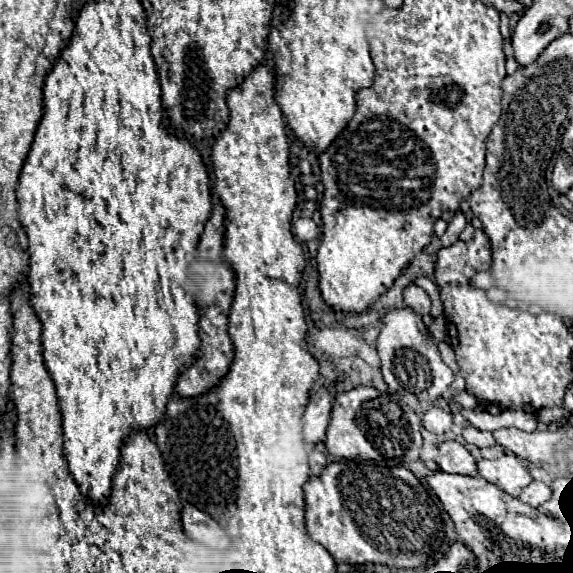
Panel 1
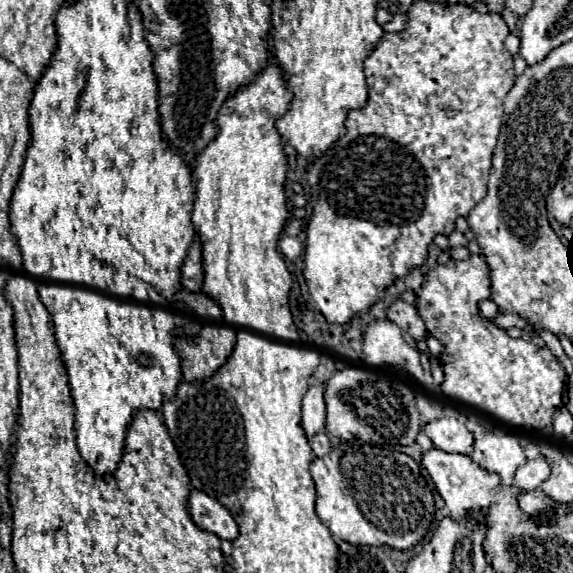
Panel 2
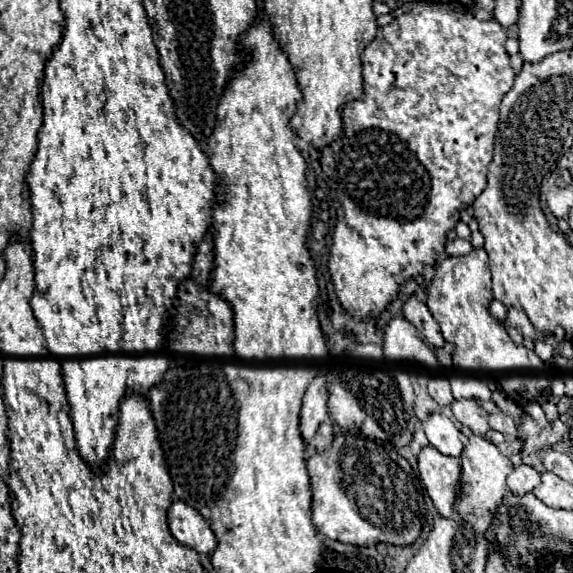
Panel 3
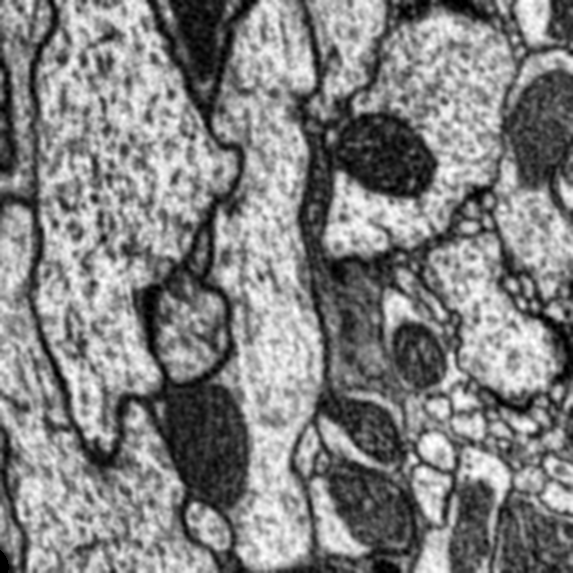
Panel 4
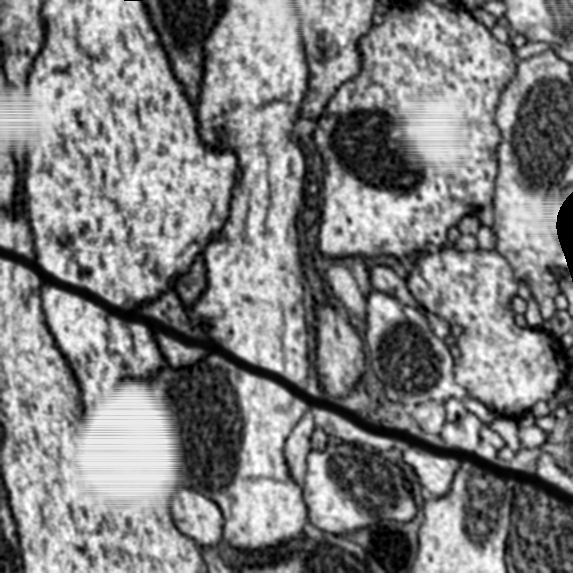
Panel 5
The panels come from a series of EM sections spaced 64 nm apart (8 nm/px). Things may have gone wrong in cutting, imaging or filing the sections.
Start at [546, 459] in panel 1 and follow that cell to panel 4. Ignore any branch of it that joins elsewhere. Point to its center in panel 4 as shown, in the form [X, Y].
[496, 428]

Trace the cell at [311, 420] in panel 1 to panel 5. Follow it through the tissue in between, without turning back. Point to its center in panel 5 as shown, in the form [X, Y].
[298, 447]

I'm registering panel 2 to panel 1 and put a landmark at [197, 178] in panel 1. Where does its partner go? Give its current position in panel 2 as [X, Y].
[179, 202]

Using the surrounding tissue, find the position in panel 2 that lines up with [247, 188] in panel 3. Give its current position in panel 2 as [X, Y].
[231, 197]

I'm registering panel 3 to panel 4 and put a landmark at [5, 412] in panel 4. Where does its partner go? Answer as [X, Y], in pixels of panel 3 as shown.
[6, 395]

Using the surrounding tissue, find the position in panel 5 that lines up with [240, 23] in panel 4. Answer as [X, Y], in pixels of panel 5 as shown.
[223, 39]

